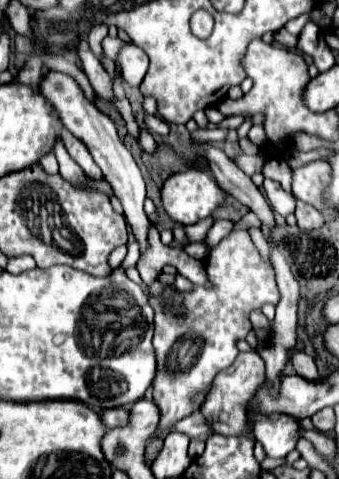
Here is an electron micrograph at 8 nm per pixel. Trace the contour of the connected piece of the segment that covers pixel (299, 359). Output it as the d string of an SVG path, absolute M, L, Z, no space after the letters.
M295 351L295 353L291 355L291 363L293 363L295 371L297 371L301 377L311 379L311 381L317 381L317 379L319 379L315 361L313 361L313 357L309 357L307 353L303 353L303 351Z

